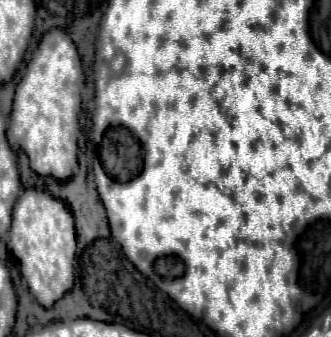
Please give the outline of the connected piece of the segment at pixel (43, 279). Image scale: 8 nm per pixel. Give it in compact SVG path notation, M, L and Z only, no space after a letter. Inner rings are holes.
M26 189L12 215L12 227L8 231L8 249L20 261L20 273L28 283L28 289L40 305L46 309L54 305L66 291L74 287L74 259L76 259L76 231L74 217L68 205L44 189Z

